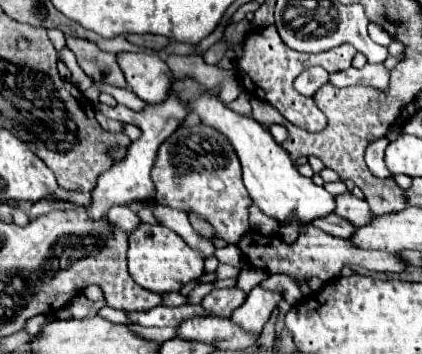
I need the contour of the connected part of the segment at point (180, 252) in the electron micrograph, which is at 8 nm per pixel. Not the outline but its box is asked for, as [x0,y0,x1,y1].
[128,224,204,294]

